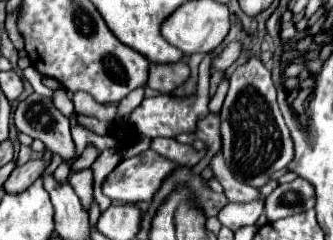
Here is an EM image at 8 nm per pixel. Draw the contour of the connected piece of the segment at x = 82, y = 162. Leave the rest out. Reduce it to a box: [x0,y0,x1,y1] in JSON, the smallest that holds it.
[70,149,96,171]

